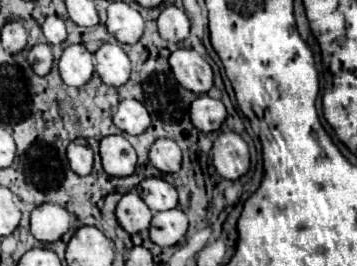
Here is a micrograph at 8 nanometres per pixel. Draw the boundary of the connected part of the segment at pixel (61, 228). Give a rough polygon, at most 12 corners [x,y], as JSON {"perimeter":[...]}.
{"perimeter":[[59,204],[31,212],[39,242],[57,242],[71,228],[71,214]]}

